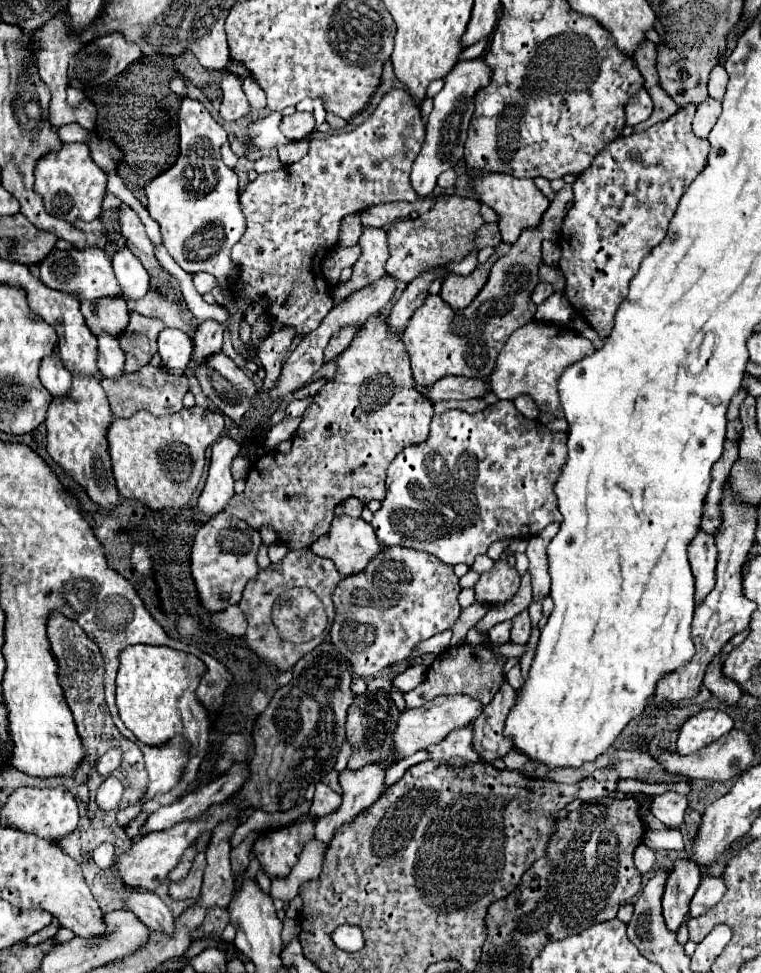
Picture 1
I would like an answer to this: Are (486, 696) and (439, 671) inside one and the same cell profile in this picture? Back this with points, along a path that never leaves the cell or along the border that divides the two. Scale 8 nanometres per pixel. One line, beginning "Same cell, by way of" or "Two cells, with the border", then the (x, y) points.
Same cell, by way of (474, 673)

